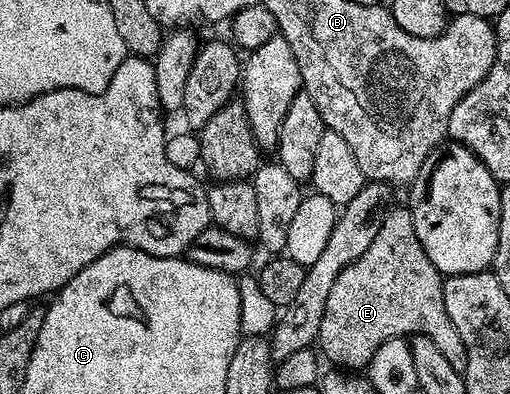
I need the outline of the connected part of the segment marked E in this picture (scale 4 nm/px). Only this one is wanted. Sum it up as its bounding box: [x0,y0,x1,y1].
[317,208,468,372]

